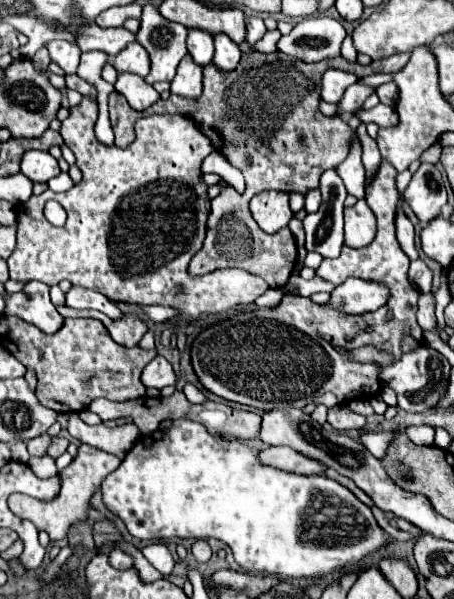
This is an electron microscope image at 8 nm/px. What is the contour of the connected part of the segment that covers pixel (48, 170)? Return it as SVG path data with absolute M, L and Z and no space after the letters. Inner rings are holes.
M25 151L21 159L21 173L29 177L33 183L47 183L51 177L59 175L61 169L57 159L49 151Z

